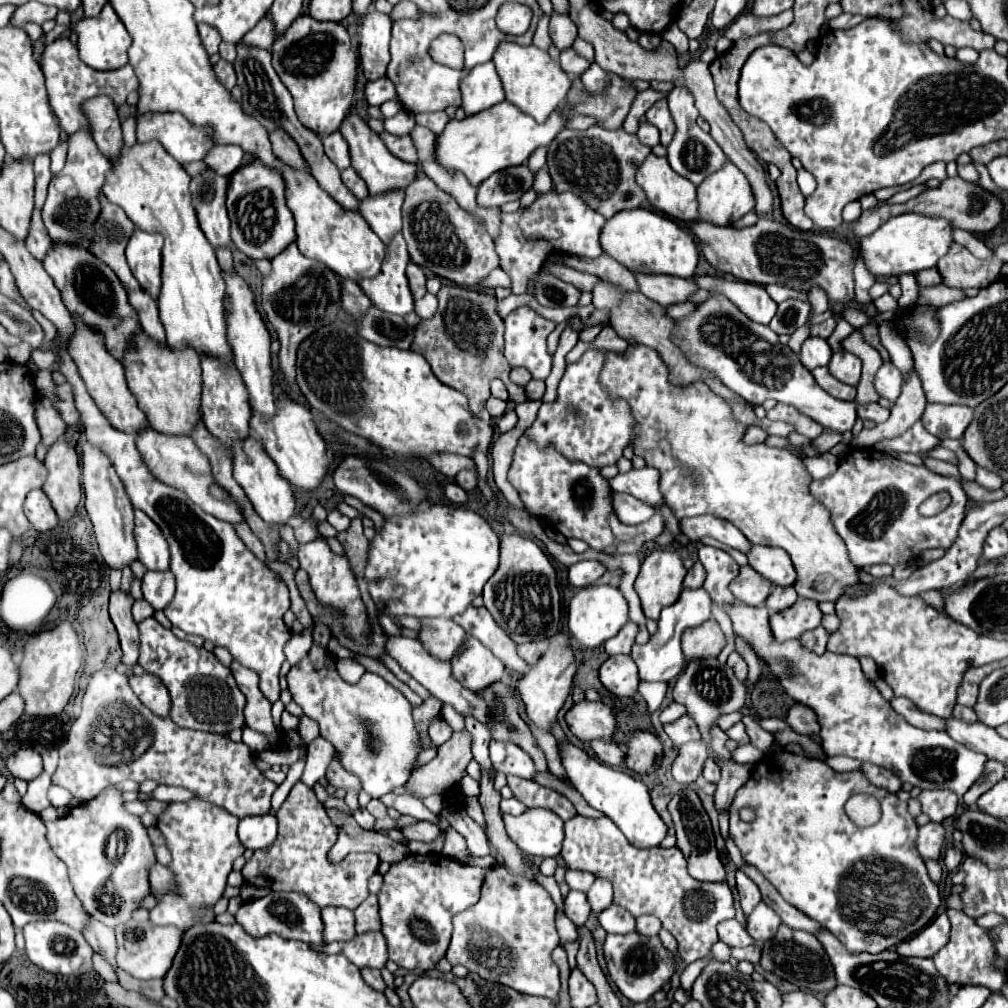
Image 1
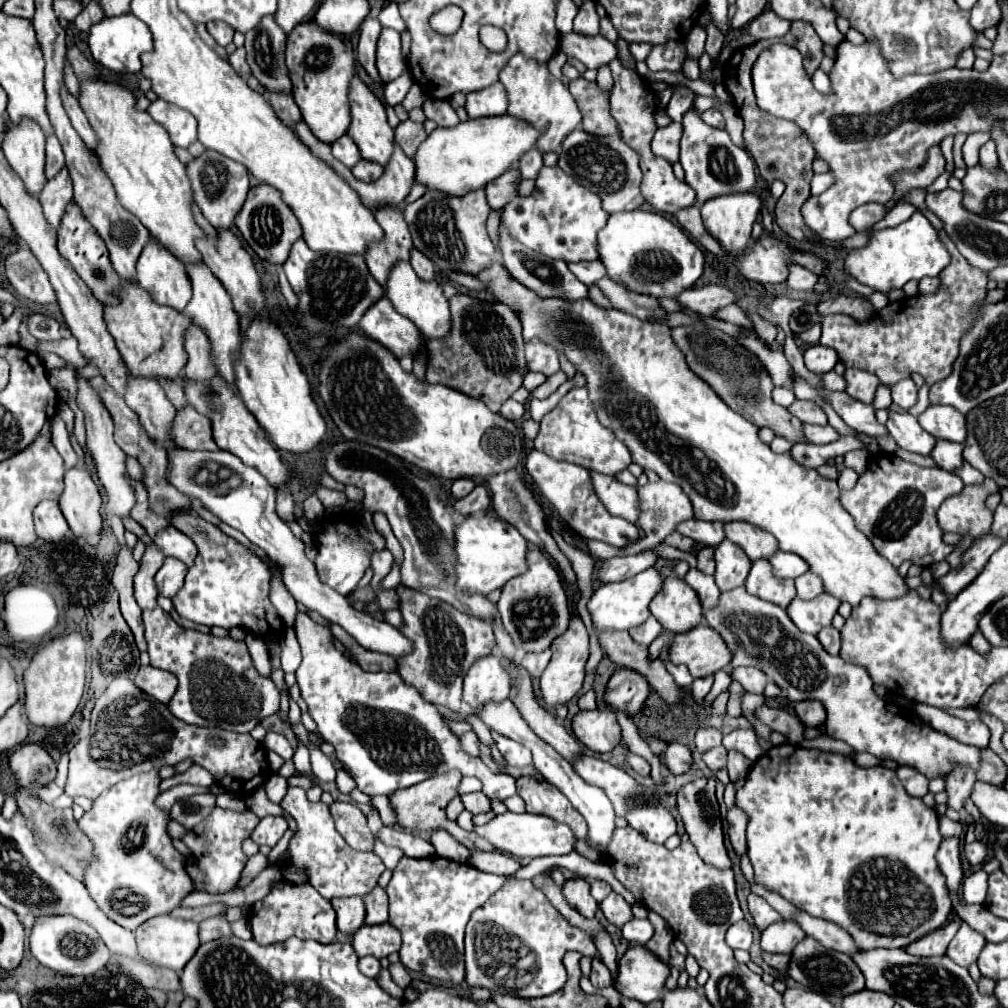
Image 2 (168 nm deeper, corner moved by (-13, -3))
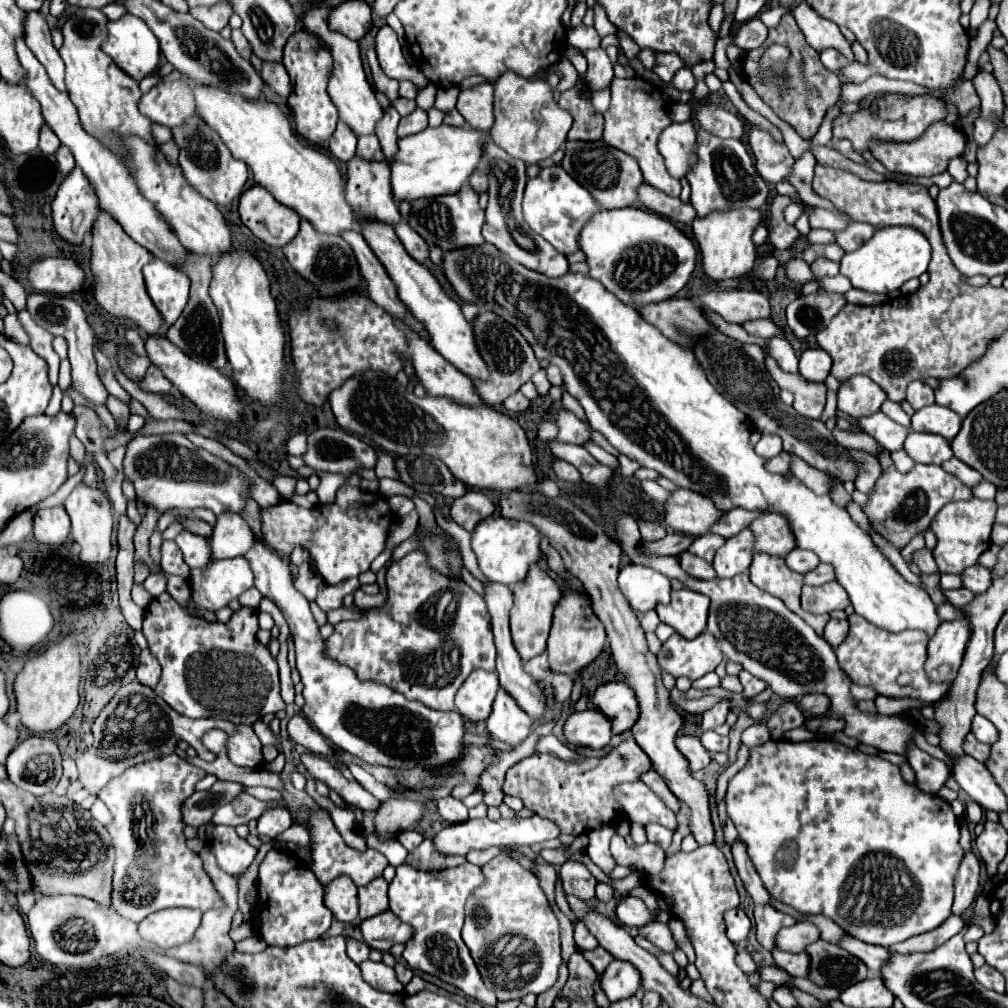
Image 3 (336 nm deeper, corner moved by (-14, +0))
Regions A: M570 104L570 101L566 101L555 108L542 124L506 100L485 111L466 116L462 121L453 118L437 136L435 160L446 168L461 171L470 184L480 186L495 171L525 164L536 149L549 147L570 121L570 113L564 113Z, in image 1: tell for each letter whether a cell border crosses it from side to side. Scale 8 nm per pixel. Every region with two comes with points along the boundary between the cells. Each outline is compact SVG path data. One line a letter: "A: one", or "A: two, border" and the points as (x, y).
A: one

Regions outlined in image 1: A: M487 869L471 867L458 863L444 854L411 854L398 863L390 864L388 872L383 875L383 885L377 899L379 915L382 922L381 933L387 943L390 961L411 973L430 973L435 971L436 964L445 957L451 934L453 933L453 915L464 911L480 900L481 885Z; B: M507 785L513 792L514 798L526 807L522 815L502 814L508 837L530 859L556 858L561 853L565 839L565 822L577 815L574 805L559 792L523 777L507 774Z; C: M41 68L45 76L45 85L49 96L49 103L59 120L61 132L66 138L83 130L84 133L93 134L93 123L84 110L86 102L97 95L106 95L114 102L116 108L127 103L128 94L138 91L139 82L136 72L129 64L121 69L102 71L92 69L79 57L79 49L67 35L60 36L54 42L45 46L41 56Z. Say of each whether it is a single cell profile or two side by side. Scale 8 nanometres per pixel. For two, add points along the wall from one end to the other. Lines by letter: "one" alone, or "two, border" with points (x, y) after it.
A: one
B: two, border (526, 808), (548, 808), (565, 821)
C: one

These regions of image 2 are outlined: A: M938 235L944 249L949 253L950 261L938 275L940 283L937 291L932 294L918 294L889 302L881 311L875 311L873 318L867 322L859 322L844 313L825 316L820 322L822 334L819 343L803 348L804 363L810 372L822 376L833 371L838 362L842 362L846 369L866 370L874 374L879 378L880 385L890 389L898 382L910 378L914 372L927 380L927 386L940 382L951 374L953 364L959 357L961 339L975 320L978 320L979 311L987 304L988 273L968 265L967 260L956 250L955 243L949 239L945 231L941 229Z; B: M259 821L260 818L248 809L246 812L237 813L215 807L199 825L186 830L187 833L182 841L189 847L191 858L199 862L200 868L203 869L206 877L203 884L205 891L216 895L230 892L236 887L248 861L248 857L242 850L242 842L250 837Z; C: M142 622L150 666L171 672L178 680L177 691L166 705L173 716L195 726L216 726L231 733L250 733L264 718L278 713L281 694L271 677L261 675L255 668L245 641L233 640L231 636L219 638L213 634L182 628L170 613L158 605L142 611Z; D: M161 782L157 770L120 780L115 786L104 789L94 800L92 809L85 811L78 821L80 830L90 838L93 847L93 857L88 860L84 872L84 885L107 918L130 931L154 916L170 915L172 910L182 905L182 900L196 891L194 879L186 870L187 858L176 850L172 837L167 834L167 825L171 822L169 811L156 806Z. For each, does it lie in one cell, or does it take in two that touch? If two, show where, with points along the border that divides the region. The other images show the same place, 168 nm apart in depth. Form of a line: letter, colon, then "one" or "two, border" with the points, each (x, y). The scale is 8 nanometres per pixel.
A: two, border (819, 343), (830, 347), (838, 357), (838, 361)
B: one
C: one
D: one

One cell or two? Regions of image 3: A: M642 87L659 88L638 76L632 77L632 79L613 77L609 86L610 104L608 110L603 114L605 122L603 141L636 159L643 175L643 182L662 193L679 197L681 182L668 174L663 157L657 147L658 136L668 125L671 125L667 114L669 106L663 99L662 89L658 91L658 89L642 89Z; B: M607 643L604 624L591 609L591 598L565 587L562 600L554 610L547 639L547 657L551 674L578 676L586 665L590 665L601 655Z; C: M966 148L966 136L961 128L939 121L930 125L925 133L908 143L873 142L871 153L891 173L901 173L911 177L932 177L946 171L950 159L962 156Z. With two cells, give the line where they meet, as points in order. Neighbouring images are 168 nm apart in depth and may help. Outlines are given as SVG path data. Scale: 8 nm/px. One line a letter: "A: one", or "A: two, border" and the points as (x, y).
A: one
B: one
C: one

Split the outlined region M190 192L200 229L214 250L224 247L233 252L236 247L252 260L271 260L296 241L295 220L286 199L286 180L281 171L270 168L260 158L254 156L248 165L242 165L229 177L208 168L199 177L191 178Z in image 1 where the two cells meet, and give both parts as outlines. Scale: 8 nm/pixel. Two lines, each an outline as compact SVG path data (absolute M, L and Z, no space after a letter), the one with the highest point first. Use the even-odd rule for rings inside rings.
M255 156L248 165L242 165L232 175L229 175L226 208L231 222L231 237L235 247L250 259L271 260L296 241L295 220L288 208L286 193L286 180L282 176L282 172L270 168Z
M208 168L202 175L191 178L190 192L200 229L206 236L212 249L230 249L234 251L231 237L231 222L228 218L226 199L229 177L224 177Z

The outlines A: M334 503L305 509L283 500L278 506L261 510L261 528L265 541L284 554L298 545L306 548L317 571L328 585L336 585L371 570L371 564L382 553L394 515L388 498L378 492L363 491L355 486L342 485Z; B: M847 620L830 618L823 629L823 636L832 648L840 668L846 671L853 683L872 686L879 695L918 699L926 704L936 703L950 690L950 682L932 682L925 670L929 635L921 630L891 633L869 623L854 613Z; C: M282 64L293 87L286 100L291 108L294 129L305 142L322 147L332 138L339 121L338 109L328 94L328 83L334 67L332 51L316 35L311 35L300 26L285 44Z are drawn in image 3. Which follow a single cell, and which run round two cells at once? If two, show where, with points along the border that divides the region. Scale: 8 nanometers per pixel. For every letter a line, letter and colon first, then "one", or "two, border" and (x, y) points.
A: one
B: two, border (847, 620), (848, 632), (843, 640), (834, 647)
C: one

